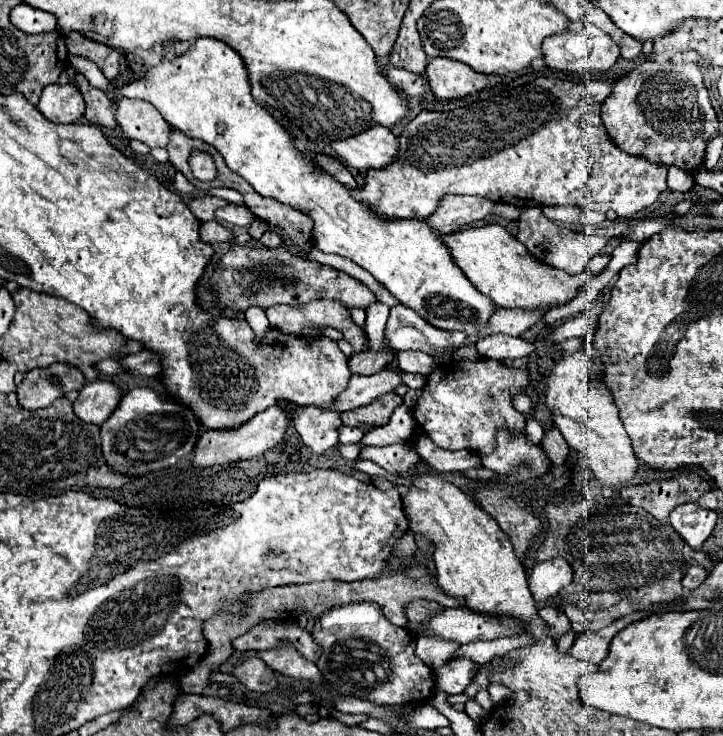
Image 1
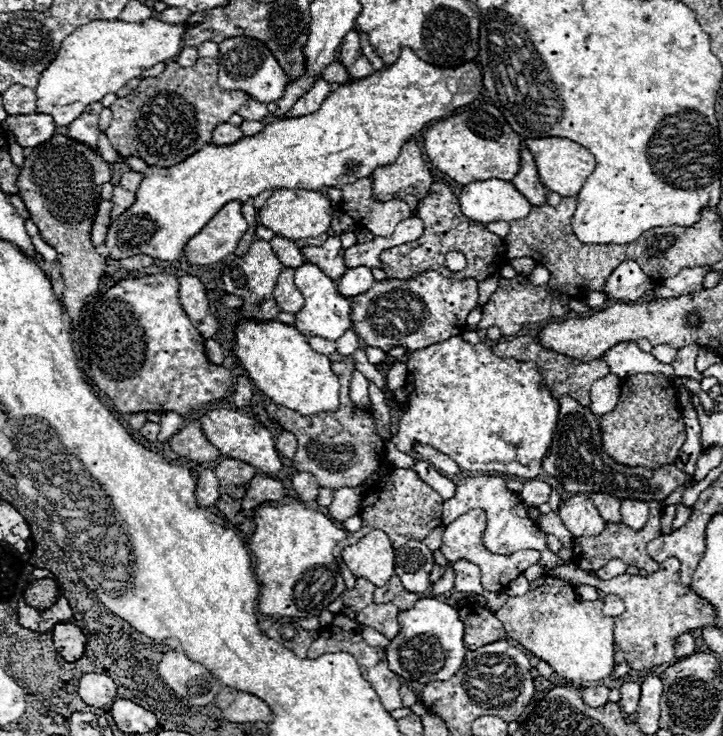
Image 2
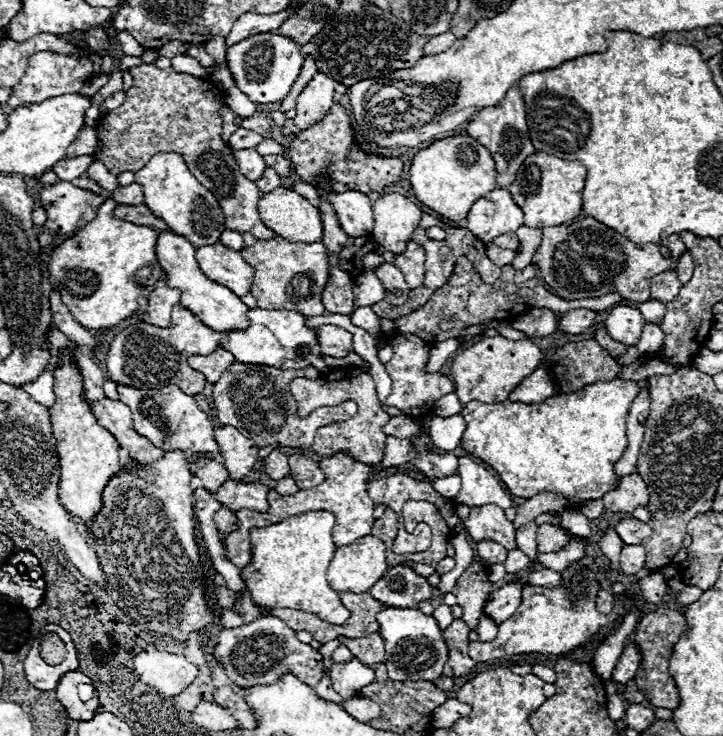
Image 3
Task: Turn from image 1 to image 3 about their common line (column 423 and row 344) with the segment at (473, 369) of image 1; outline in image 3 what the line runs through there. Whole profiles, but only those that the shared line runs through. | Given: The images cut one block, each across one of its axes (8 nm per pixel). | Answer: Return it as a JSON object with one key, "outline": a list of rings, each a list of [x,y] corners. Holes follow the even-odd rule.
{"outline":[[[394,332],[394,334],[388,334],[386,336],[386,342],[394,346],[394,356],[390,362],[384,364],[386,372],[390,374],[392,378],[392,394],[386,398],[386,404],[388,406],[394,406],[398,408],[402,414],[406,416],[412,416],[412,418],[420,418],[420,416],[426,416],[432,412],[434,404],[438,398],[454,392],[454,384],[450,382],[448,376],[440,376],[440,374],[426,374],[424,372],[424,364],[428,362],[428,352],[430,352],[430,346],[420,340],[418,336],[414,334],[400,334],[400,332]]]}

